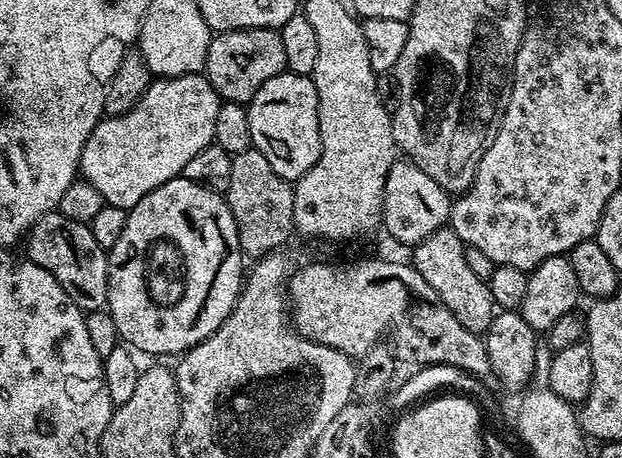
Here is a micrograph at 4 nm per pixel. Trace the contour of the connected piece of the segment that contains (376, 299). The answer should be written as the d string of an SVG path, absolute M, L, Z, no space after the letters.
M317 261L314 265L303 266L298 273L296 270L290 276L287 286L287 301L291 306L292 324L300 336L305 337L308 341L317 341L321 345L331 347L335 351L345 354L350 359L362 359L368 352L379 345L379 342L382 340L380 337L389 336L388 344L391 346L398 362L406 361L407 364L413 365L412 367L450 365L451 367L465 370L466 373L480 378L483 382L489 383L494 380L493 368L487 359L484 340L478 334L467 331L463 327L463 323L459 323L459 319L455 319L455 315L451 315L451 311L447 311L445 304L433 296L431 287L427 287L427 279L423 279L423 275L419 275L419 271L414 269L412 264L405 262L404 265L401 261L361 261L354 269L336 269L333 265L324 265L323 262Z

